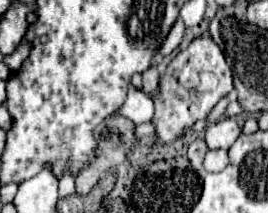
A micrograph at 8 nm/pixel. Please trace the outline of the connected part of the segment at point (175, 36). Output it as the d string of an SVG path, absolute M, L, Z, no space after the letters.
M178 18L176 20L176 24L172 26L172 30L170 30L170 34L168 34L168 38L164 40L164 44L160 46L160 54L170 54L172 50L176 50L178 46L180 46L180 42L182 42L182 38L184 38L184 30L186 30L186 26L184 26L184 22Z

